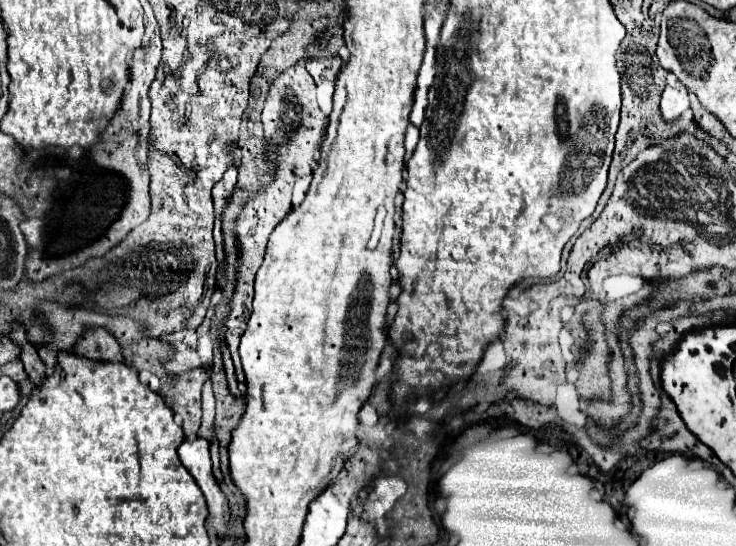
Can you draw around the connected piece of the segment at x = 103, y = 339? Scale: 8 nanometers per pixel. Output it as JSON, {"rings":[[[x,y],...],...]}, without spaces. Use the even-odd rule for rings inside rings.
{"rings":[[[91,329],[85,331],[83,339],[75,345],[75,355],[87,357],[91,361],[125,361],[119,349],[119,343],[105,331],[105,329]]]}

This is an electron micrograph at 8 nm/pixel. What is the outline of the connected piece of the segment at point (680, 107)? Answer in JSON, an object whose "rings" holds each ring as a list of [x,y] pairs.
{"rings":[[[677,81],[675,87],[665,87],[661,95],[661,115],[665,121],[679,119],[689,109],[689,93],[687,89]]]}

